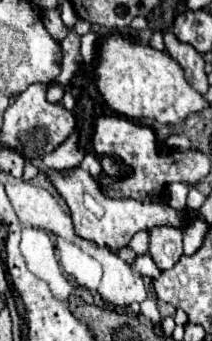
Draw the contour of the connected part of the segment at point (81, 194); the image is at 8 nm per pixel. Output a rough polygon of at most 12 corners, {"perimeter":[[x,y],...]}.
{"perimeter":[[82,169],[48,173],[82,239],[118,251],[194,211],[110,199]]}

